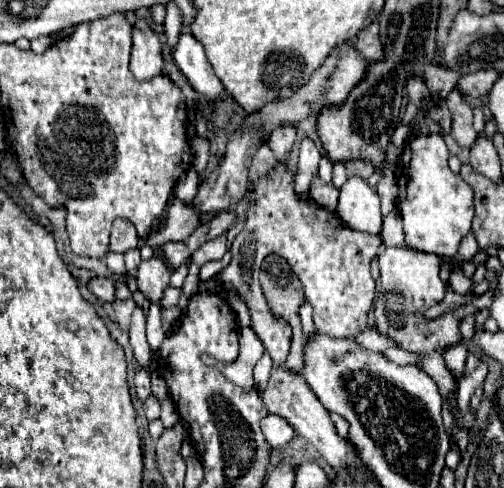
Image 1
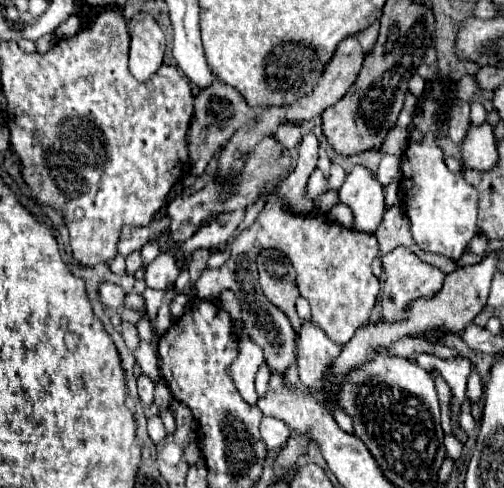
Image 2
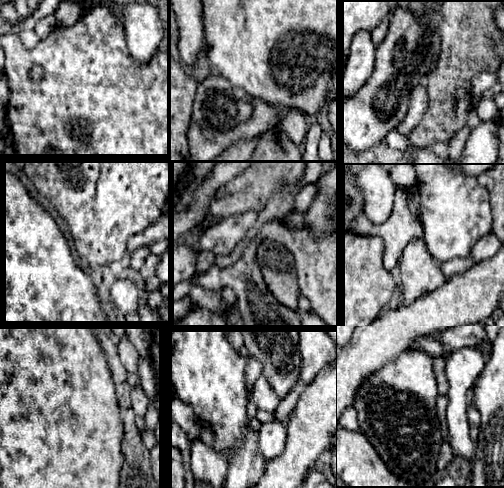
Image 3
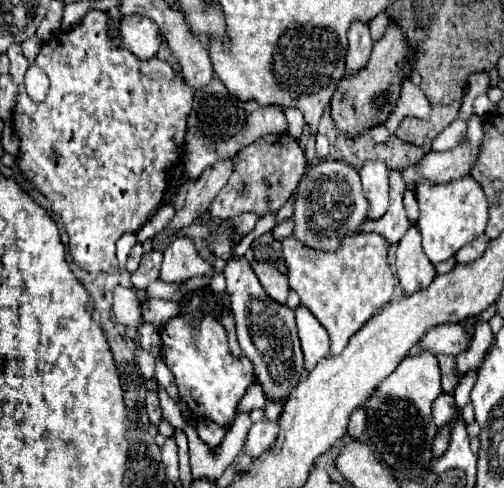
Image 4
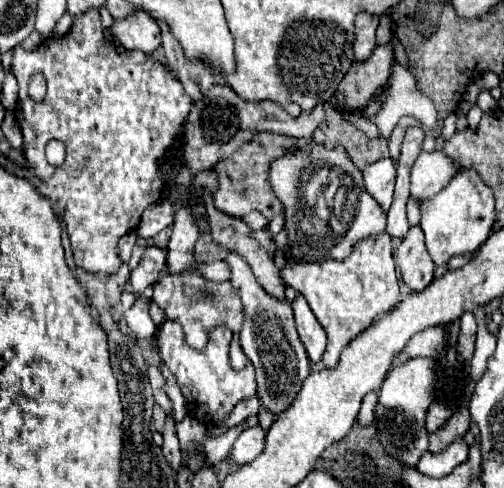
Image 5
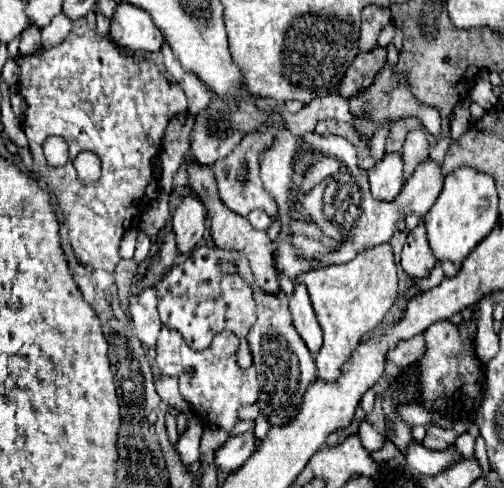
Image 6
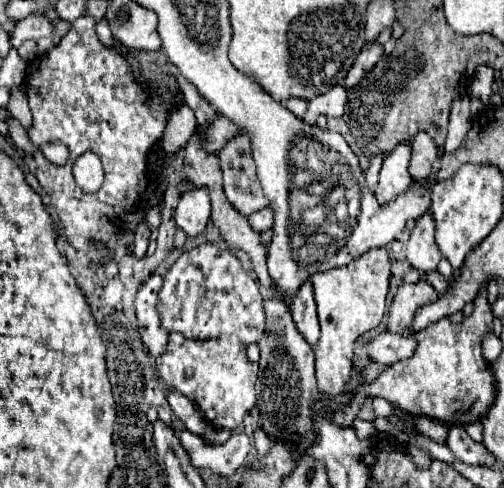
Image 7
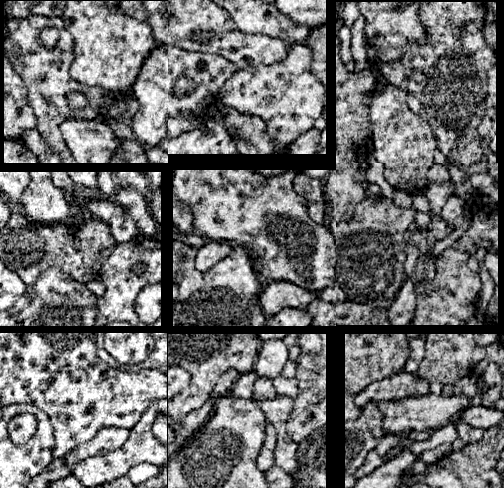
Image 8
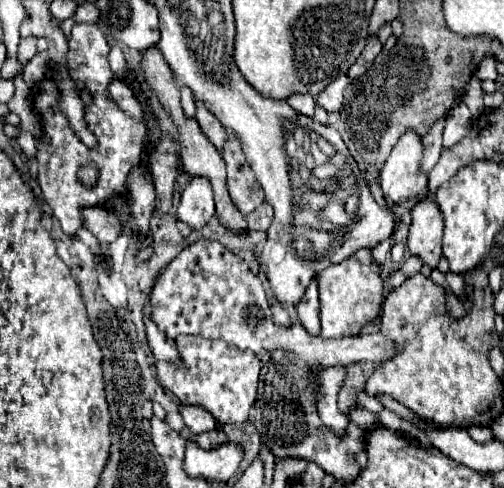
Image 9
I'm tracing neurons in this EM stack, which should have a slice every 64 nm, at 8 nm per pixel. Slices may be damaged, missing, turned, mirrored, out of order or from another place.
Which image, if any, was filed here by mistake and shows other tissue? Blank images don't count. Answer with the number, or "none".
8

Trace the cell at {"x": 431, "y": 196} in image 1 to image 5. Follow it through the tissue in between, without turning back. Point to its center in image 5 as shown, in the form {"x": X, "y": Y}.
{"x": 456, "y": 223}

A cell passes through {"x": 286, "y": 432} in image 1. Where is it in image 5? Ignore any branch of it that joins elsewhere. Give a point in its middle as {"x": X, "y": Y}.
{"x": 250, "y": 444}

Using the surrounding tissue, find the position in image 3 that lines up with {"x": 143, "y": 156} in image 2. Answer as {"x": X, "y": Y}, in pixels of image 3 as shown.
{"x": 142, "y": 146}

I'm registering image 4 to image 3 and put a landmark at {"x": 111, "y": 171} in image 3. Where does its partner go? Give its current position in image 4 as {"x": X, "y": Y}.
{"x": 105, "y": 176}

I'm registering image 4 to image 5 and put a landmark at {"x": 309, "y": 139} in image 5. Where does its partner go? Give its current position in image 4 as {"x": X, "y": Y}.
{"x": 309, "y": 139}

